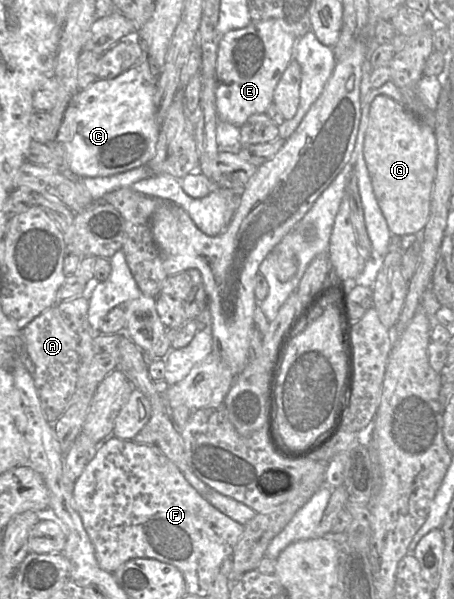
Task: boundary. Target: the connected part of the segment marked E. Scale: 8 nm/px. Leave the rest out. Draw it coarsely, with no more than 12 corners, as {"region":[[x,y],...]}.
{"region":[[275,19],[220,38],[219,121],[266,112],[297,39]]}

